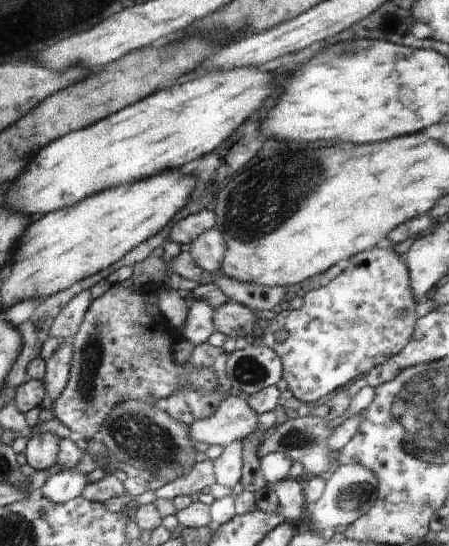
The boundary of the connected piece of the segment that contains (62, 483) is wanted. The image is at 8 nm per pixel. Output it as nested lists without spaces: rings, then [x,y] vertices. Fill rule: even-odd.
[[[62,468],[58,473],[49,475],[40,489],[51,502],[68,503],[82,496],[87,485],[86,476],[76,468]]]

